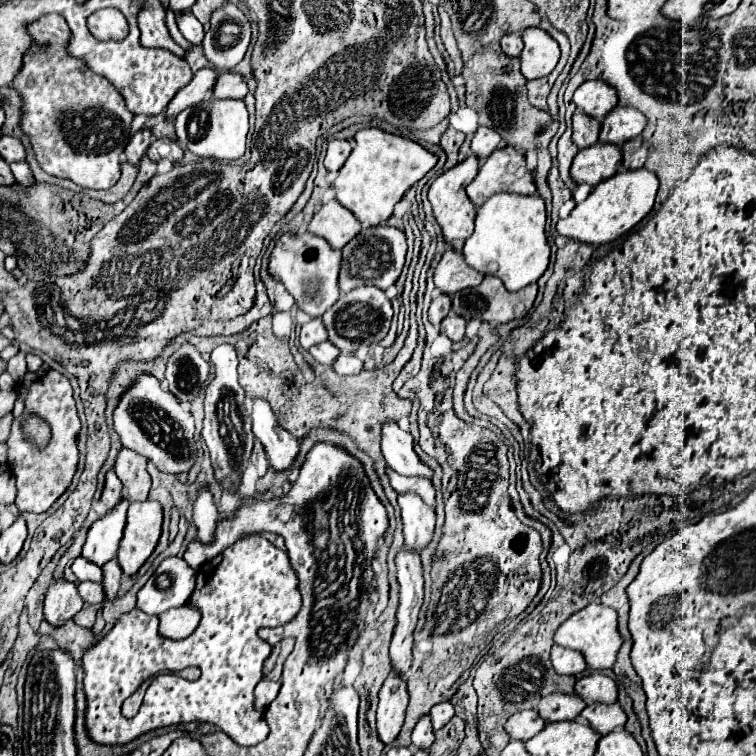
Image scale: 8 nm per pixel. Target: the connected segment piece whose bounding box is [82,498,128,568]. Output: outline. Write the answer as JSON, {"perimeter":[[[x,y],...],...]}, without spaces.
{"perimeter":[[[124,498],[114,510],[110,510],[110,514],[106,514],[104,518],[92,524],[88,540],[82,550],[82,558],[96,564],[98,568],[104,568],[106,562],[116,558],[122,540],[122,530],[126,524],[126,510],[128,510],[128,500]]]}

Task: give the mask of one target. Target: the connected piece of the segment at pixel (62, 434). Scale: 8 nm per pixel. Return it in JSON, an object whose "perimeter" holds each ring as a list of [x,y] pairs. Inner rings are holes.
{"perimeter":[[[56,370],[38,376],[28,386],[24,398],[24,412],[20,418],[12,422],[12,434],[8,438],[8,466],[16,476],[16,486],[18,486],[16,506],[20,512],[42,514],[66,492],[78,468],[78,446],[76,446],[78,434],[80,434],[80,418],[76,412],[76,402],[68,378]],[[30,414],[42,418],[52,430],[50,442],[44,448],[38,448],[28,438],[24,438],[22,424]]]}

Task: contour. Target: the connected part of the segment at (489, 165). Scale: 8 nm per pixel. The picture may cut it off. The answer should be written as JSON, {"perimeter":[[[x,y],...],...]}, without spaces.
{"perimeter":[[[504,146],[488,156],[478,176],[466,186],[466,192],[474,206],[482,206],[496,192],[536,194],[536,184],[524,156],[514,146]]]}

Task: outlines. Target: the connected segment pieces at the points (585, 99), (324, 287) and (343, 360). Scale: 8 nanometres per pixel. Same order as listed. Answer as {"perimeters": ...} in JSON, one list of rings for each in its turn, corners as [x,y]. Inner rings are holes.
{"perimeters":[[[[586,80],[574,92],[574,104],[584,114],[602,122],[604,116],[618,104],[618,94],[616,88],[604,80]]],[[[304,232],[302,236],[296,234],[282,234],[268,258],[268,272],[272,278],[280,280],[286,290],[294,296],[300,310],[308,316],[316,318],[322,316],[336,300],[338,300],[338,272],[340,272],[342,252],[334,250],[324,238]]],[[[340,354],[332,368],[342,374],[342,376],[348,376],[348,374],[358,374],[362,370],[362,360],[358,360],[354,354]]]]}

